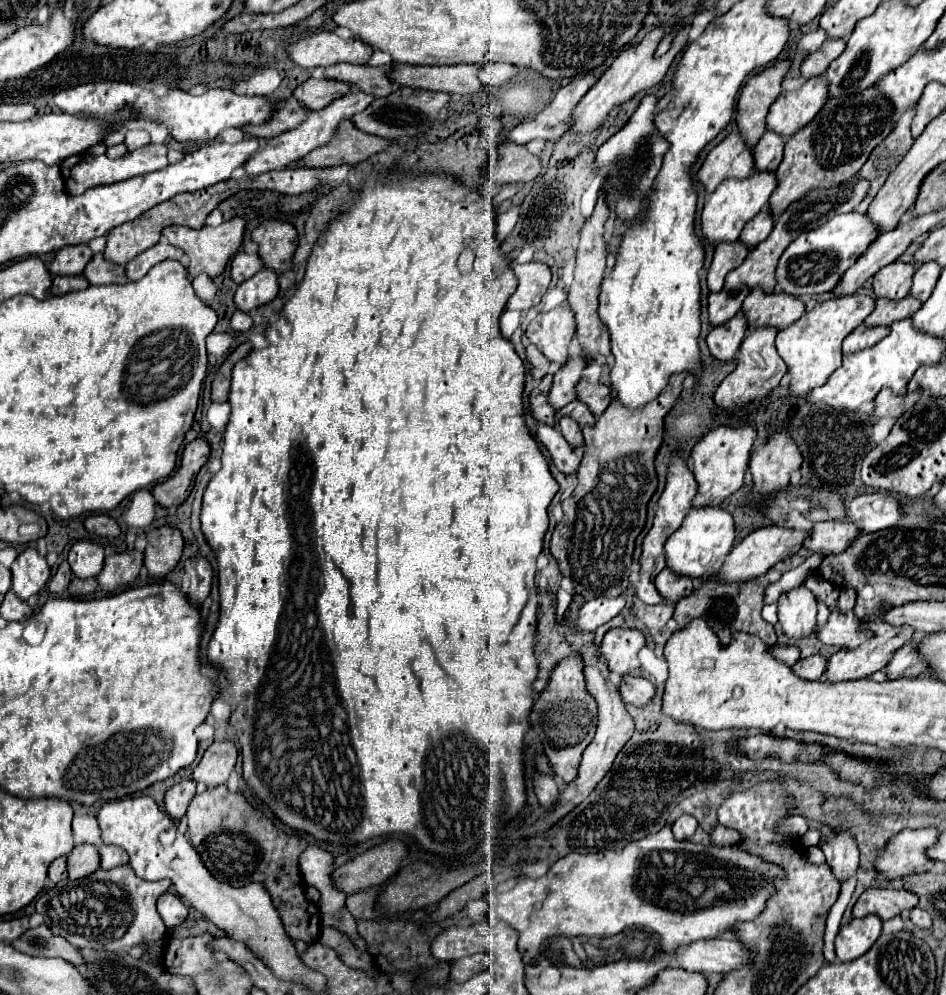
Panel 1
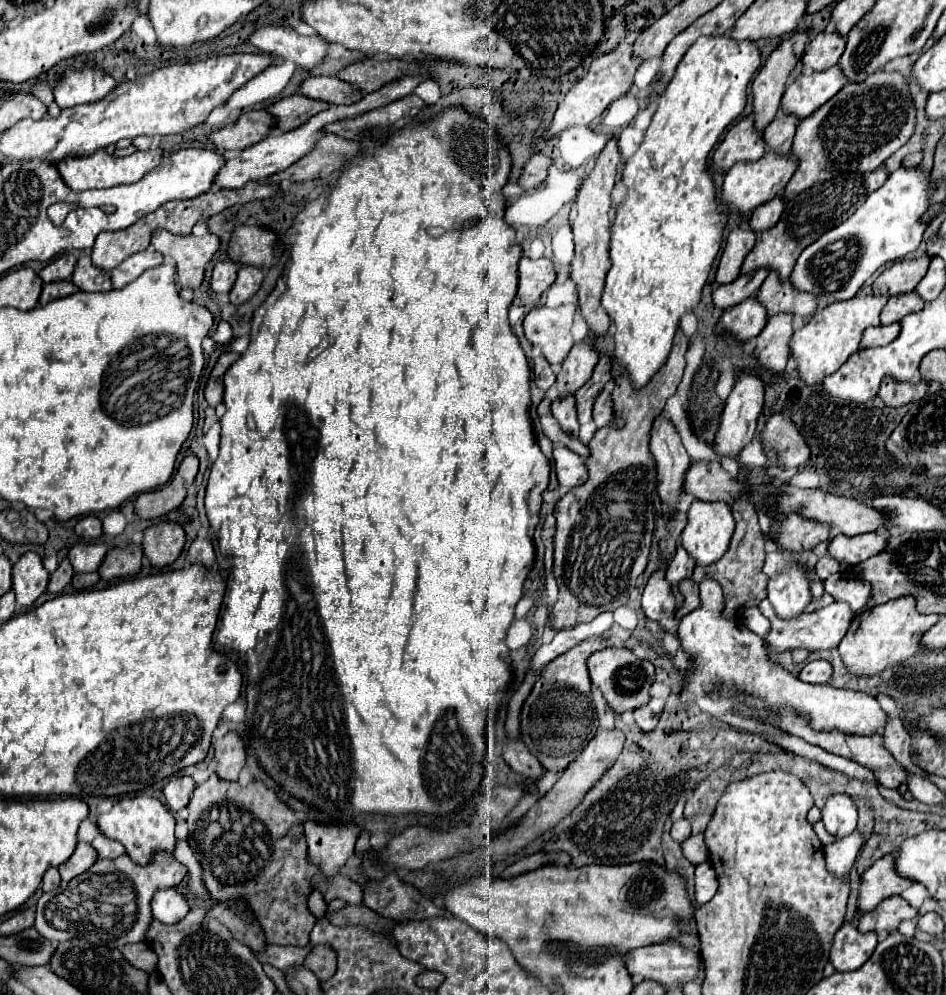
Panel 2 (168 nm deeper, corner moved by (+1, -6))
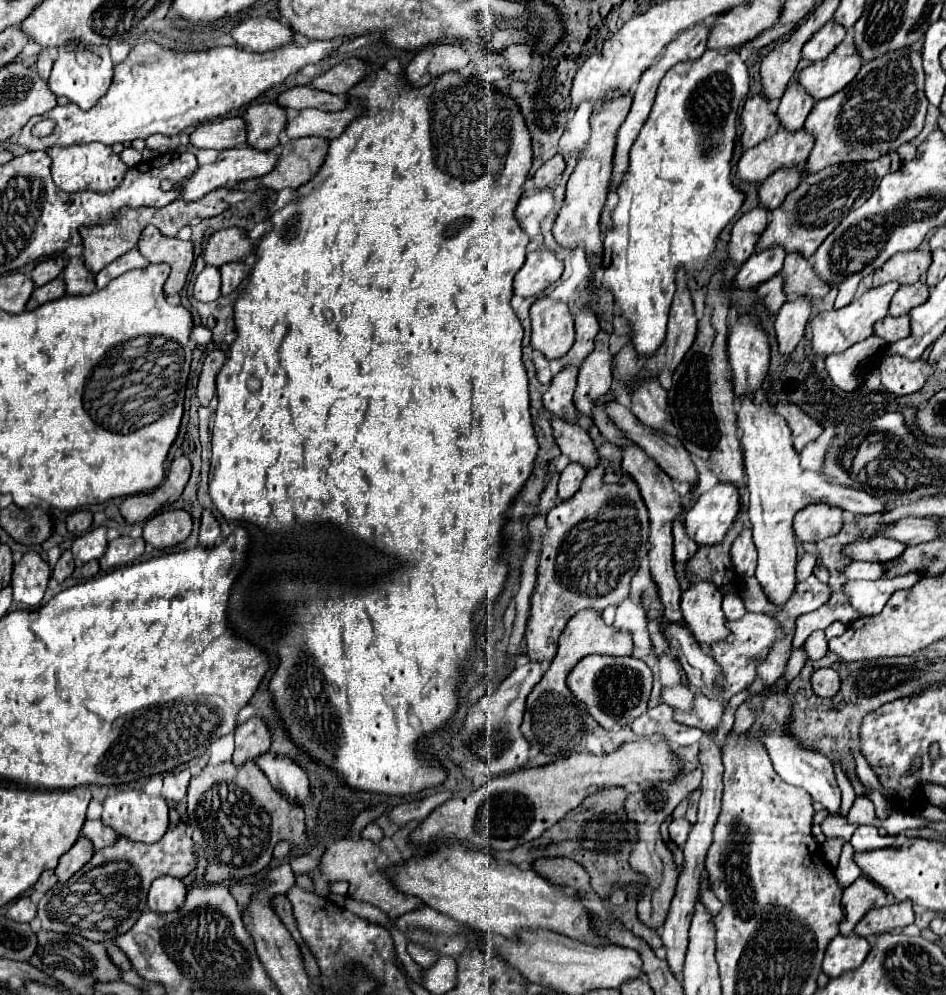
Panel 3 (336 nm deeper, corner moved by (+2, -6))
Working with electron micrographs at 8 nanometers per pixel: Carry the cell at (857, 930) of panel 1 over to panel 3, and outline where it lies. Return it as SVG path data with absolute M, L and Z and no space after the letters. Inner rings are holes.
M856 934L852 936L836 936L826 950L824 962L822 962L822 972L828 978L838 978L840 974L858 968L866 954L868 954L870 946L866 942L866 938L860 938Z

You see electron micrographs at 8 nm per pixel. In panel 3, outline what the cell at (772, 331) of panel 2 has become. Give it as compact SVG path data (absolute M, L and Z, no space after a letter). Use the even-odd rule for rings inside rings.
M808 298L788 300L776 316L776 338L782 354L792 354L796 344L804 336L804 328L812 314L812 302Z

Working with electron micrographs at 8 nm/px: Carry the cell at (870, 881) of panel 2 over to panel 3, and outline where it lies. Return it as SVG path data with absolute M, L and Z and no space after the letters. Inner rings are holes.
M860 876L854 884L850 884L842 894L842 910L844 920L840 922L840 934L850 936L858 920L872 908L882 908L886 904L892 904L894 900L884 890L878 890L868 878Z

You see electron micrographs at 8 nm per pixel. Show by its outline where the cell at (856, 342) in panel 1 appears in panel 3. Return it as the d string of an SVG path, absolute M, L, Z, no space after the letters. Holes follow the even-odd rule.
M886 316L874 324L874 334L884 338L888 344L910 336L910 316Z

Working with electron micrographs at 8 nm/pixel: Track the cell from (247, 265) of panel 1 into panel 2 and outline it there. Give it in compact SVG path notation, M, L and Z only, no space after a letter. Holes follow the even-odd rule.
M225 260L219 262L213 268L213 276L211 276L211 290L213 292L229 292L231 286L235 284L235 274L241 270L241 266L237 262Z

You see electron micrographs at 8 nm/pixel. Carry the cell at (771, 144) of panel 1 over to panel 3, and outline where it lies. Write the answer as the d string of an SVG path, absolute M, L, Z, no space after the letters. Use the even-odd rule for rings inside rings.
M800 84L788 86L784 96L780 98L780 106L776 112L780 118L780 124L786 126L786 130L800 130L812 110L814 102L816 100L810 94L806 94L806 90L802 90Z

